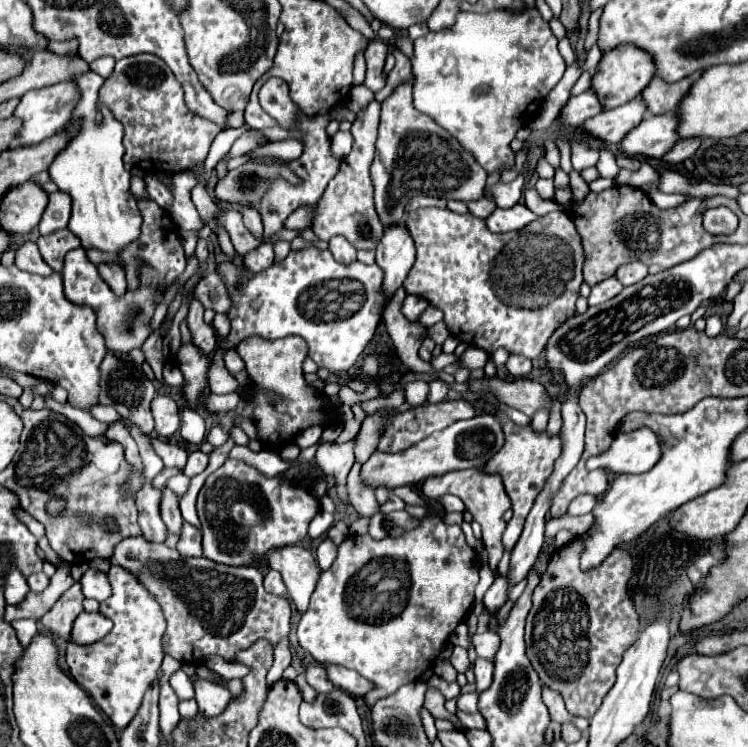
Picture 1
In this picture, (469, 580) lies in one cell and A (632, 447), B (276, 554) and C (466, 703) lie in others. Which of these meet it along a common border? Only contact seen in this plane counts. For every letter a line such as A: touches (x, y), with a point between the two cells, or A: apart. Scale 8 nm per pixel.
A: apart
B: touches (312, 594)
C: apart

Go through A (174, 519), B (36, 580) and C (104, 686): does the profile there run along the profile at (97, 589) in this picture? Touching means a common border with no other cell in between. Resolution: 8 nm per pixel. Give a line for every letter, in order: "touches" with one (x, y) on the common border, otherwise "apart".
A: apart
B: apart
C: touches (111, 588)

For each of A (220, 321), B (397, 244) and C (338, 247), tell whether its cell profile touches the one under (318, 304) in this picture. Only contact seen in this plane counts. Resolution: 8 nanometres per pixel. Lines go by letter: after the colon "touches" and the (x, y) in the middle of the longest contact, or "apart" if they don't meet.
A: touches (230, 328)
B: touches (381, 281)
C: touches (339, 261)

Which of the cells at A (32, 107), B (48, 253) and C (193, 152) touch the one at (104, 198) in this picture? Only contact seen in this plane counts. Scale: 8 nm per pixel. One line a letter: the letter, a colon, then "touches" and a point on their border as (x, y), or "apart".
A: touches (78, 100)
B: touches (75, 236)
C: touches (115, 118)

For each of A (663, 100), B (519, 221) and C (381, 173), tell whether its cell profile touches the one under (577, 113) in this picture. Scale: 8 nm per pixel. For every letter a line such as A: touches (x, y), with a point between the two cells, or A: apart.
A: apart
B: apart
C: apart

